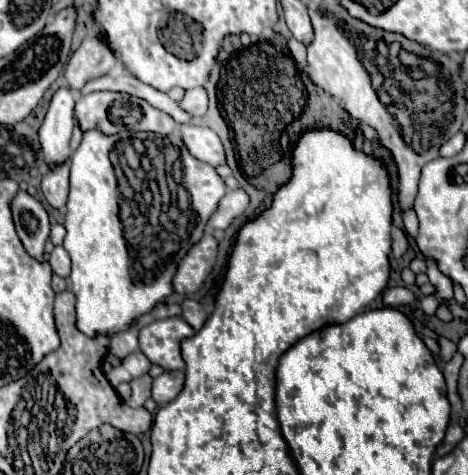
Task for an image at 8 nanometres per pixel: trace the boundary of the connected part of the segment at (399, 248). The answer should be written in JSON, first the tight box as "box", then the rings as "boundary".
{"box":[391,227,409,259],"boundary":[[[397,227],[391,229],[391,247],[393,247],[393,257],[395,259],[399,259],[407,251],[407,247],[409,247],[409,237],[401,229],[397,229]]]}

